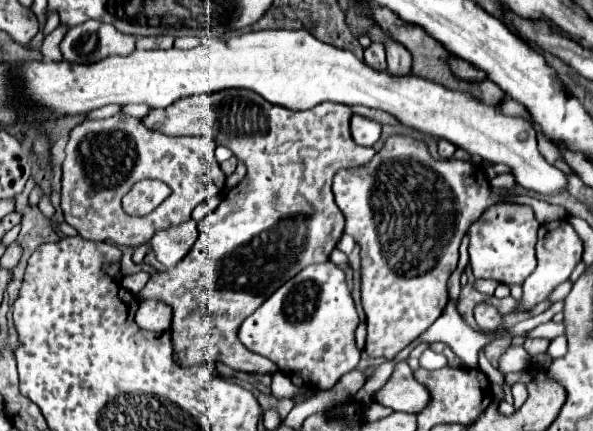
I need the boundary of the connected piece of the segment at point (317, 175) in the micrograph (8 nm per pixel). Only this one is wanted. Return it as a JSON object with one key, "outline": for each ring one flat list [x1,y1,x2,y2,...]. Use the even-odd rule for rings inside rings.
{"outline":[[236,88,220,90,214,94,186,96,176,100,172,108,176,108,176,104,184,104,184,112,180,112,180,116,184,116,184,120,180,120,180,128,172,128,172,124,164,120,164,116,172,116,168,108,152,108,142,118,142,124,168,136,210,134,218,146,224,144,230,148,234,156,246,164,248,172,236,188,226,192,220,206,212,210,202,222,198,222,200,236,192,250,174,268,168,268,166,272,154,272,148,284,140,290,138,298,154,298,172,306,174,318,170,332,174,338,174,358,178,364,192,366,198,362,224,362,230,368,242,372,274,374,278,368,268,358,258,356,240,344,238,326,300,270,310,264,330,260,332,250,344,234,344,214,336,208,332,178,342,168,368,164,376,152,374,148,354,142,350,134,350,118,354,112,344,104,318,104,316,108,304,112,292,112,288,108,268,104,264,98,256,96,256,92]]}

